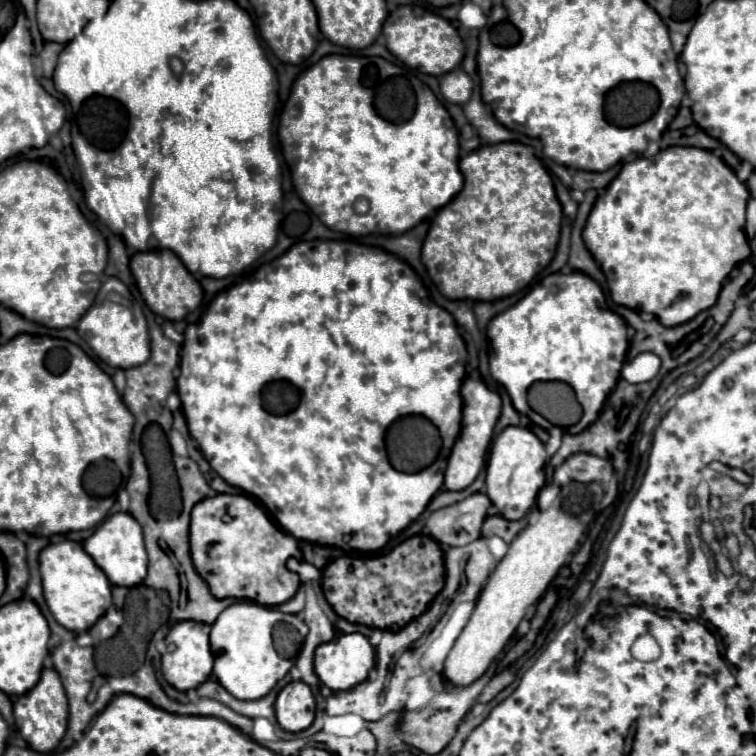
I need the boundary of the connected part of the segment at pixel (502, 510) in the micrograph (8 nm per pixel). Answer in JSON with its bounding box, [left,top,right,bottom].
[487,426,547,520]

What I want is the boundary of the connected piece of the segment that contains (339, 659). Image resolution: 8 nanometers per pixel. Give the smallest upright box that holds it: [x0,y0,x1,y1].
[315,632,375,690]

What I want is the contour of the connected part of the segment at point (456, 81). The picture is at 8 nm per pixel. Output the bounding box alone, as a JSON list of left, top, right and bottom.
[439,68,473,104]

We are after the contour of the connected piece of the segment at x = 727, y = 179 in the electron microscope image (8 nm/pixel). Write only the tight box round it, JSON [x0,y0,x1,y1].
[583,146,751,326]

